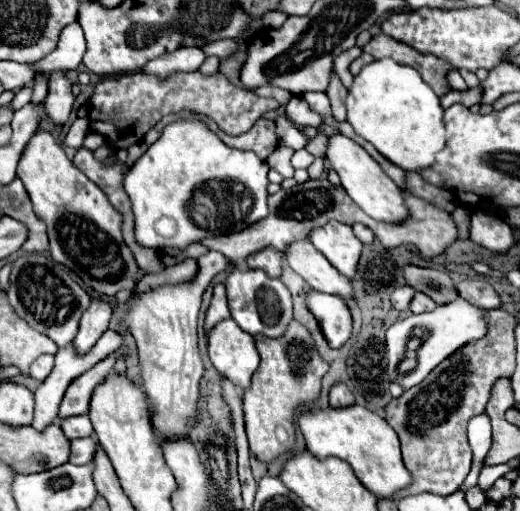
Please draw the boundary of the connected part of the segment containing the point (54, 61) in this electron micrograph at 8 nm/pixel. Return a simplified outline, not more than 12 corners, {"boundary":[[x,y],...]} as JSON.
{"boundary":[[78,23],[62,31],[46,59],[30,63],[34,73],[66,73],[86,51]]}

